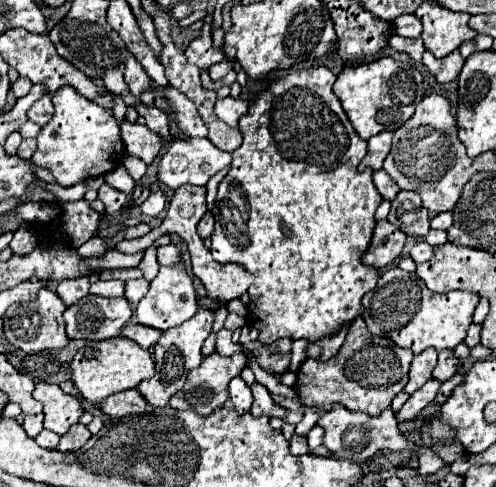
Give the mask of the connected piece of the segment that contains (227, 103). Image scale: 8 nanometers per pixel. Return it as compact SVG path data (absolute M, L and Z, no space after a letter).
M222 98L222 100L218 100L216 102L216 106L214 106L214 112L216 112L216 116L220 118L220 120L224 120L228 126L232 126L232 128L236 128L238 126L238 120L240 120L240 116L244 116L246 112L248 112L248 102L246 100L234 100L234 98Z

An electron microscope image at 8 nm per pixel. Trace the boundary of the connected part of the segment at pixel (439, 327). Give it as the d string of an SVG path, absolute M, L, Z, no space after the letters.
M390 268L380 276L376 288L364 296L362 318L372 334L386 336L396 346L410 348L414 354L420 354L430 346L438 352L454 350L466 338L478 300L478 294L462 290L454 290L450 294L436 294L428 290L416 274L404 272L400 268Z

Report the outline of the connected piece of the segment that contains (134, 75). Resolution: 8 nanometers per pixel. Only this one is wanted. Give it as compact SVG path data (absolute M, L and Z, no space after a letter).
M128 56L128 60L126 60L126 72L124 72L124 78L126 78L126 82L128 82L130 92L132 92L136 98L140 98L140 94L142 94L144 90L152 90L150 84L148 84L146 72L138 66L136 58L132 58L132 56Z

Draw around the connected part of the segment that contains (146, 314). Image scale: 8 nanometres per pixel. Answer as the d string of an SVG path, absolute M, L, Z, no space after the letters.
M160 266L158 276L152 280L148 294L138 302L136 318L140 324L156 328L166 332L168 328L174 328L186 320L190 320L198 312L196 292L192 286L192 278L186 274L184 266Z

